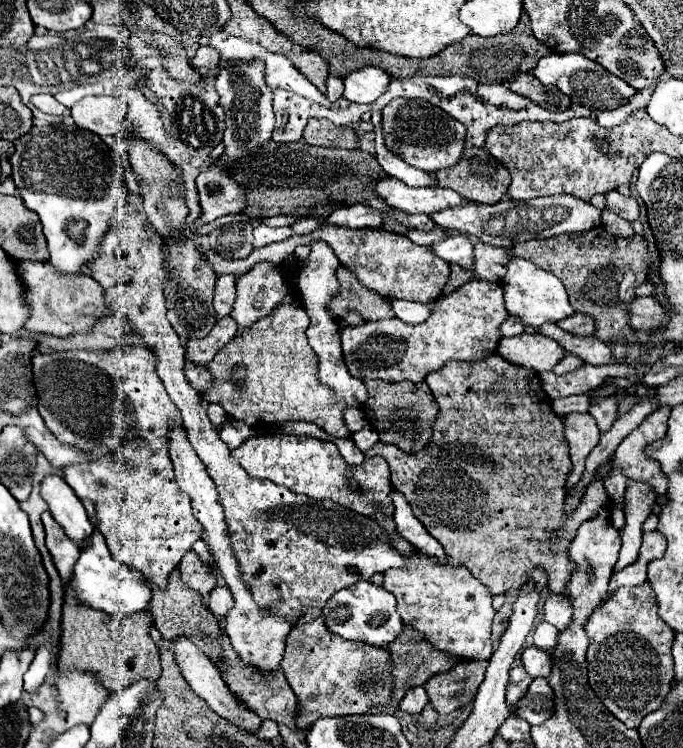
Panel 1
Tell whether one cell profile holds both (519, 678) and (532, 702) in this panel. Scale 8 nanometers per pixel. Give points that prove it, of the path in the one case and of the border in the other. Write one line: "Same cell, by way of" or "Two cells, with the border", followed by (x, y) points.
Two cells, with the border (517, 715), (518, 704), (520, 703), (520, 700), (522, 700), (522, 698), (526, 696), (526, 692), (528, 692), (530, 684), (533, 682), (533, 679)

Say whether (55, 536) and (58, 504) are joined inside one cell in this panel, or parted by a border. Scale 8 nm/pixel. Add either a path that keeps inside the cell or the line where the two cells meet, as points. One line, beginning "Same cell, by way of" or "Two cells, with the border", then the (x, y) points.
Two cells, with the border (47, 511), (50, 511), (54, 520), (62, 526), (64, 532), (72, 540), (77, 541), (81, 549)

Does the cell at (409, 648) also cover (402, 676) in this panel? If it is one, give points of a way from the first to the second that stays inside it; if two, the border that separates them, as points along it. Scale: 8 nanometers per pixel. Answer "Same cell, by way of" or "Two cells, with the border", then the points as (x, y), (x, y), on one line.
Same cell, by way of (412, 655)

